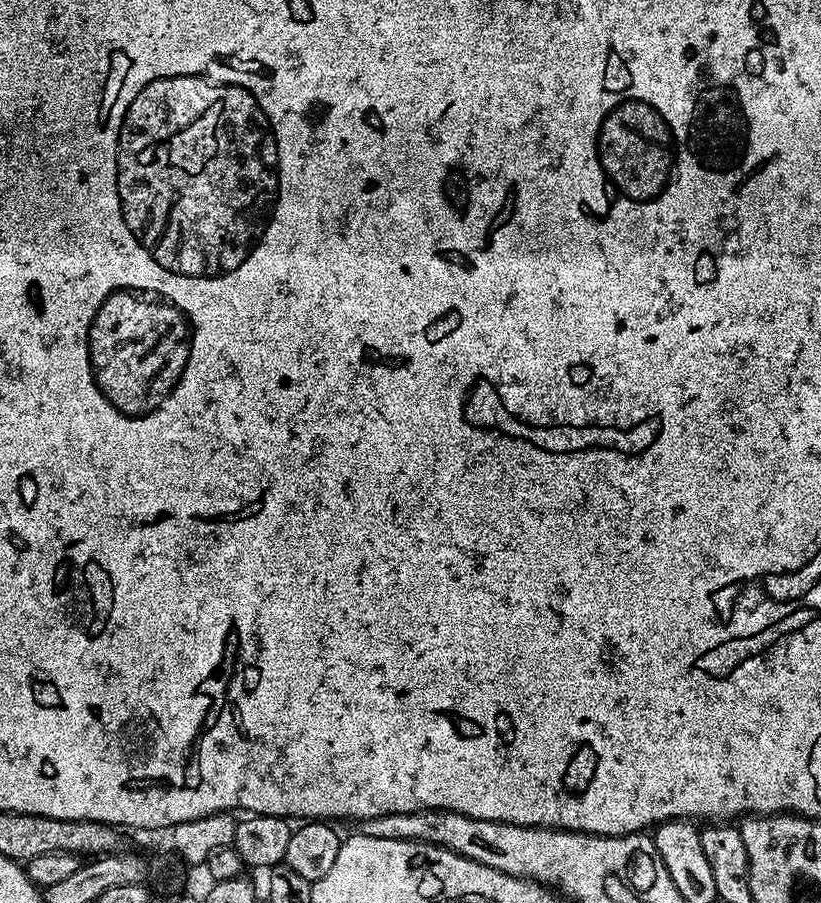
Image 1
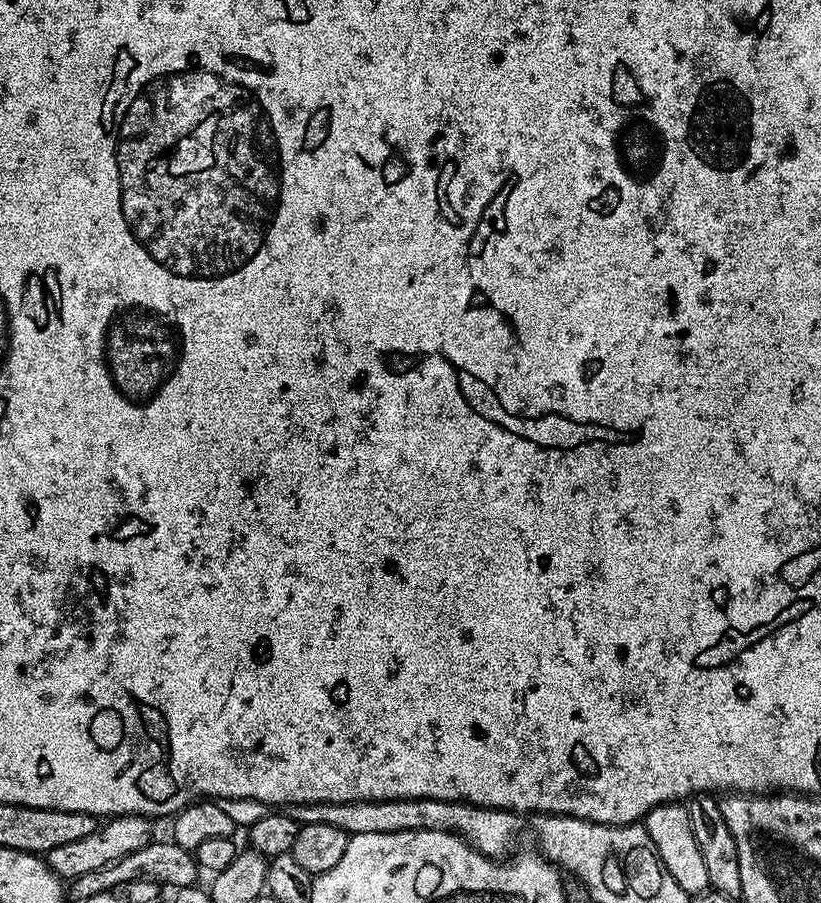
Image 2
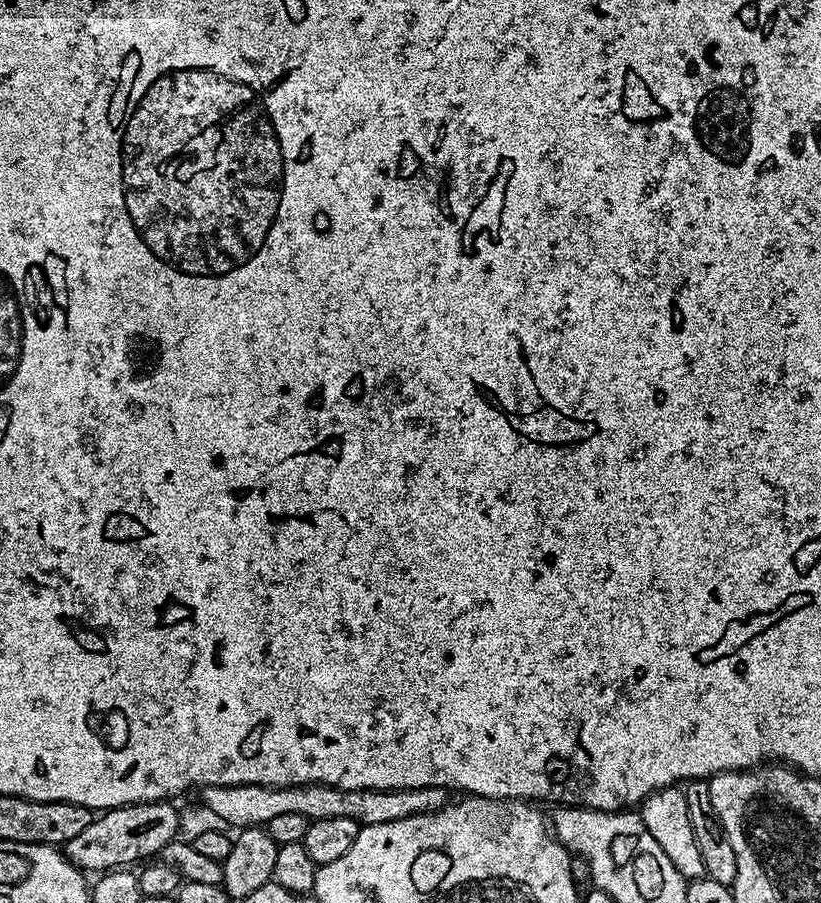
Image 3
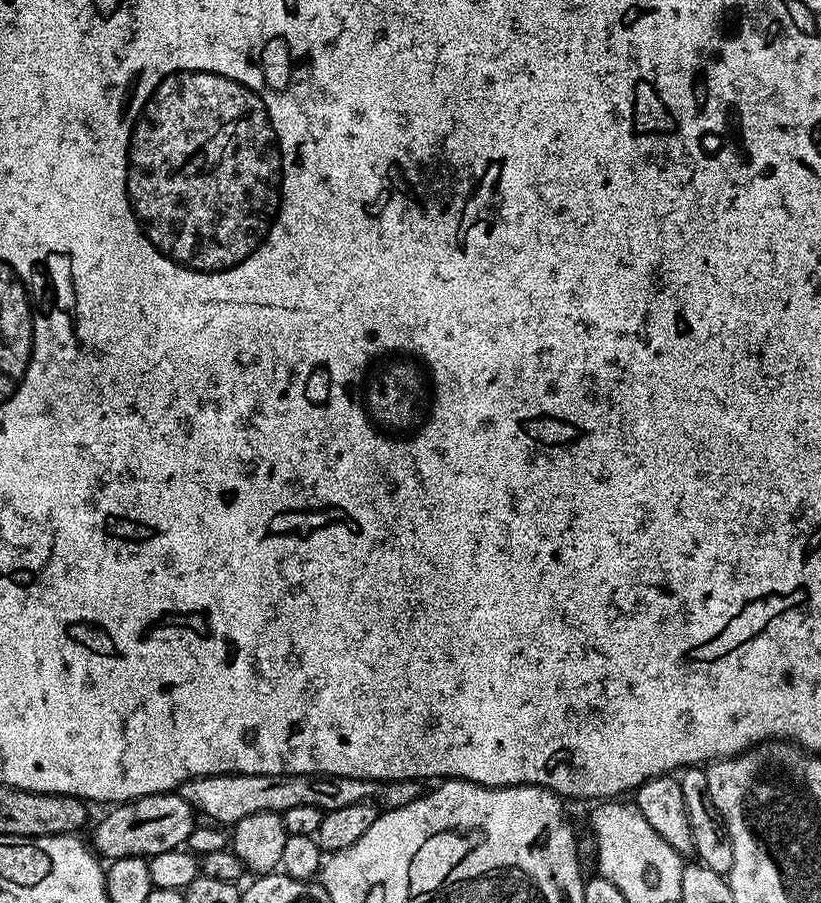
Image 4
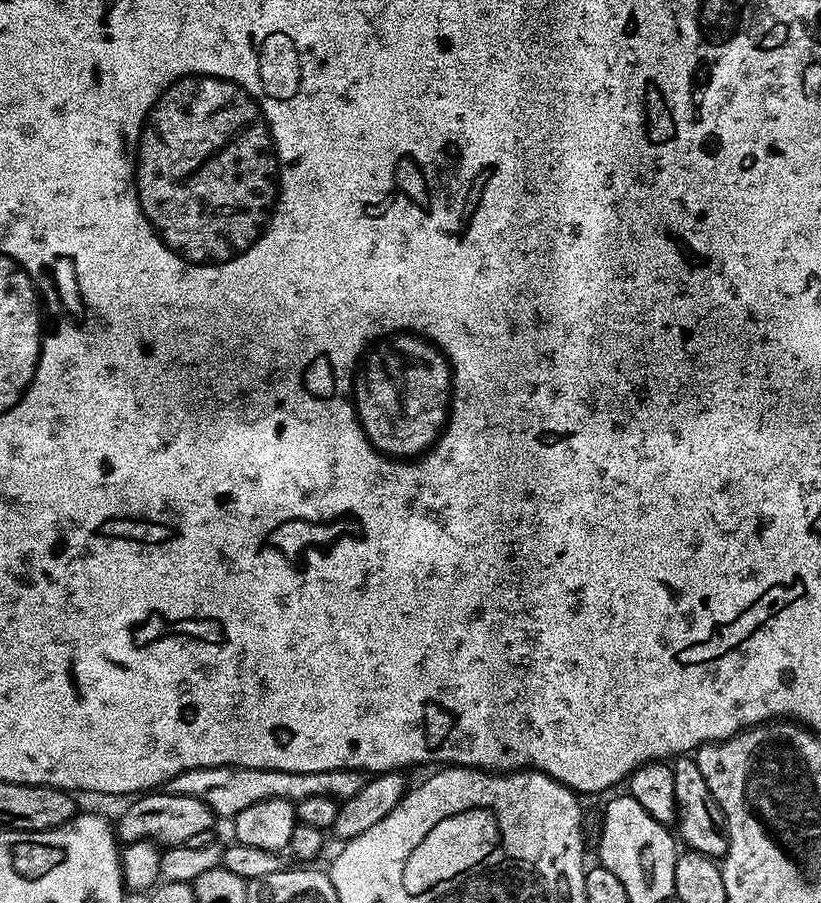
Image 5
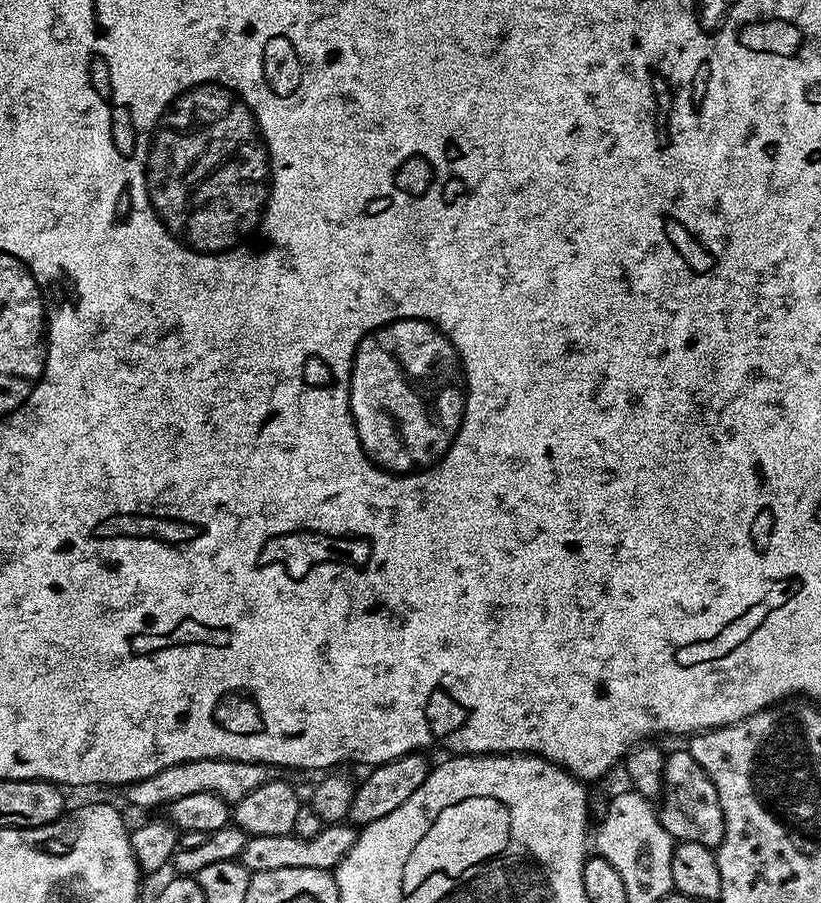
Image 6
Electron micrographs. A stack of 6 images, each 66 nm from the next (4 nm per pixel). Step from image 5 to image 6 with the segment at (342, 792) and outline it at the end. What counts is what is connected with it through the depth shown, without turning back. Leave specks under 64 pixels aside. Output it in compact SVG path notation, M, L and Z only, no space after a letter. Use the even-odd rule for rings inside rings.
M202 758L158 770L158 774L142 782L127 785L126 792L128 792L129 802L136 808L162 807L163 809L165 806L172 805L178 798L190 798L190 794L206 794L207 792L222 798L228 805L234 806L239 800L246 798L250 790L258 790L258 786L262 786L269 779L270 768L267 764Z

